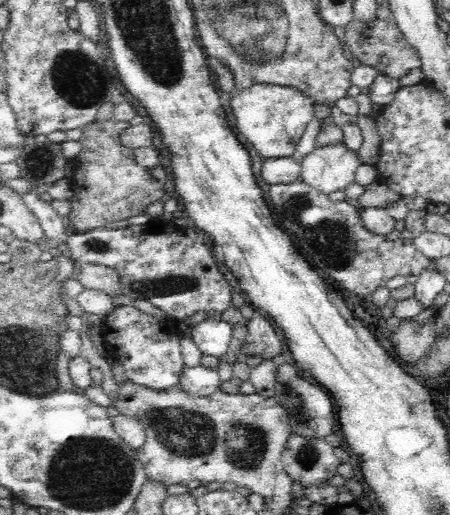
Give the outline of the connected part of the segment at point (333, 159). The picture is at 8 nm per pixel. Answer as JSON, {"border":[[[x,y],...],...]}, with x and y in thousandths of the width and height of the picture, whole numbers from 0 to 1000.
{"border":[[[767,276],[702,285],[669,313],[671,350],[716,379],[764,371],[789,350],[796,309]]]}

